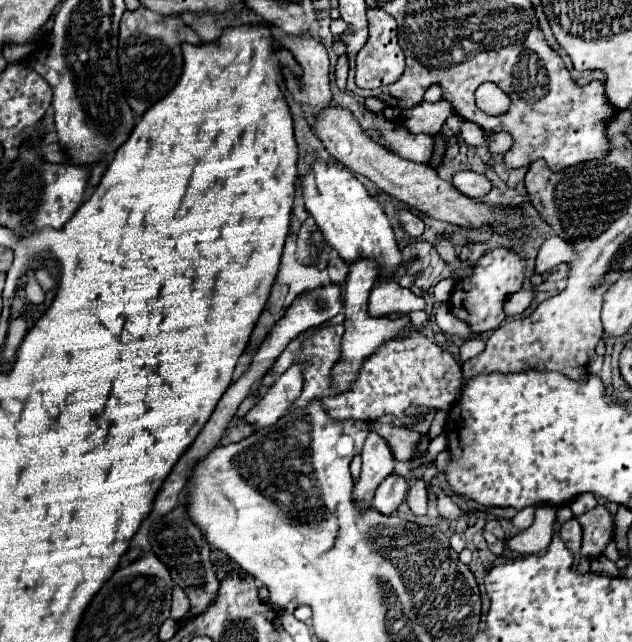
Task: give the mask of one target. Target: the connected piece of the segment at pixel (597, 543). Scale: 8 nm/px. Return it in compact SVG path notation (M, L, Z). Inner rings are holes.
M599 504L597 508L577 516L577 520L583 526L581 556L597 558L613 538L613 516L611 516L611 512L603 504Z

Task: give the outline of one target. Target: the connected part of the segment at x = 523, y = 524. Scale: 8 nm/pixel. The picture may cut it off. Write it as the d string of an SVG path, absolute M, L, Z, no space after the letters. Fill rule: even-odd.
M525 508L525 510L519 510L517 516L513 518L513 526L517 526L519 530L525 530L533 524L533 516L535 516L535 508Z

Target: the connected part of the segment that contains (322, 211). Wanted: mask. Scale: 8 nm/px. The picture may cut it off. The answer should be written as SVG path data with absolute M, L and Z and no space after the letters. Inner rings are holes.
M313 162L299 186L305 210L315 218L325 240L347 264L359 258L379 262L381 278L391 274L401 264L401 252L397 248L389 218L385 216L377 198L353 172L339 166L337 162Z

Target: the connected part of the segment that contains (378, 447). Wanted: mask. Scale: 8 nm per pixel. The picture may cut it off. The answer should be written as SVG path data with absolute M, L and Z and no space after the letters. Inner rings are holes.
M369 432L363 446L361 476L353 488L353 500L359 512L365 512L369 508L369 502L375 496L375 488L379 488L379 484L393 472L393 464L395 458L387 442L377 432Z

